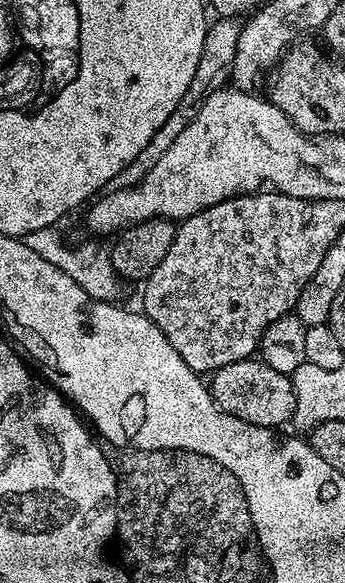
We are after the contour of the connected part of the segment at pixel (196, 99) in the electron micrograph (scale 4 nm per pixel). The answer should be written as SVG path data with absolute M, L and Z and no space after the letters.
M222 16L217 20L219 22L211 21L207 25L204 36L204 52L200 52L200 64L196 64L196 76L192 76L192 84L188 88L188 92L184 92L184 100L180 100L180 104L176 104L176 112L172 112L172 116L168 116L168 120L164 124L160 124L160 128L156 128L156 136L152 136L152 140L148 140L148 148L144 148L144 152L140 152L140 156L136 156L132 167L135 179L141 180L147 170L152 168L152 164L156 164L156 160L160 160L160 156L164 152L168 152L168 148L172 148L172 140L176 140L176 136L180 136L180 132L184 132L184 128L188 128L188 124L194 119L196 112L200 112L210 91L223 89L231 81L236 60L236 44L242 26L234 23L237 21L230 16Z

